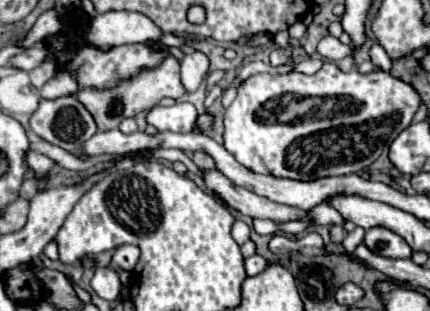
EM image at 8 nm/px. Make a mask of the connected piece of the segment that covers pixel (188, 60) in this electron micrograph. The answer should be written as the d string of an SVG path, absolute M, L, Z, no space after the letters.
M195 50L195 52L183 56L183 60L181 60L181 82L189 92L197 90L197 86L205 80L207 72L209 72L209 58L203 52Z

